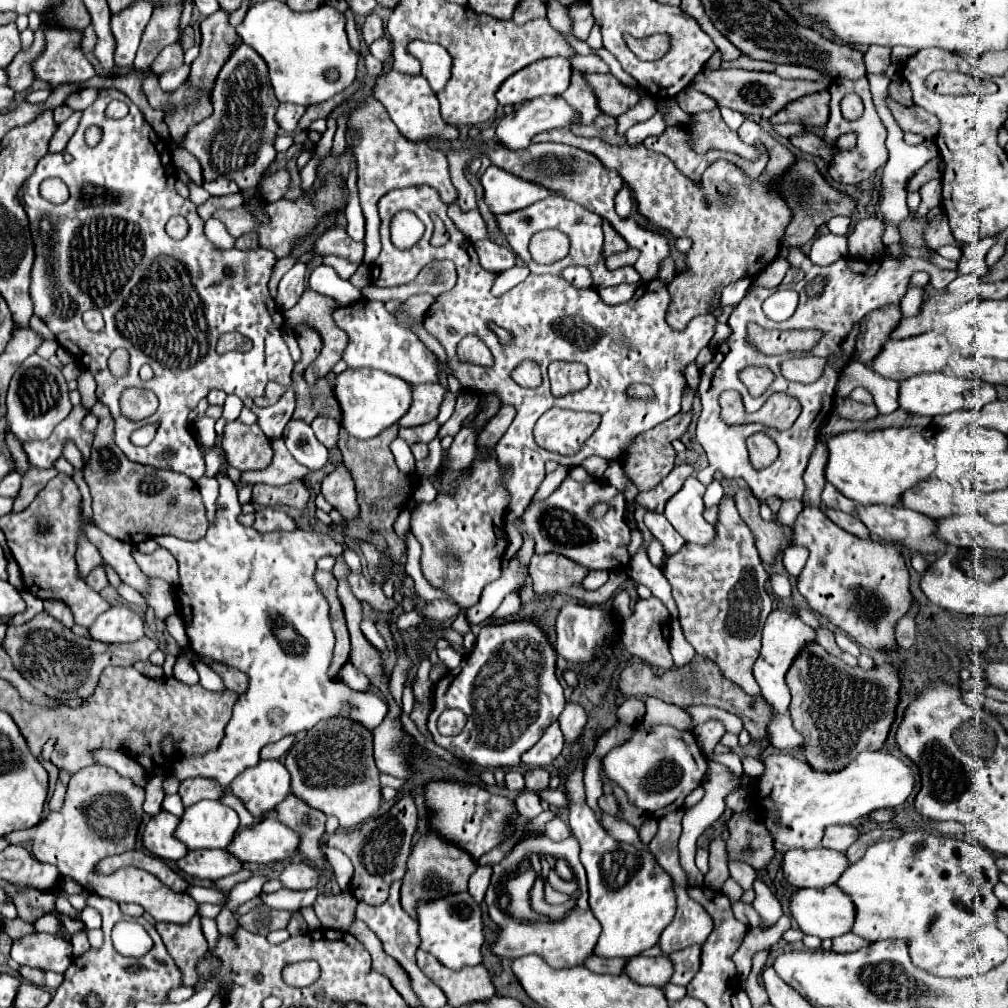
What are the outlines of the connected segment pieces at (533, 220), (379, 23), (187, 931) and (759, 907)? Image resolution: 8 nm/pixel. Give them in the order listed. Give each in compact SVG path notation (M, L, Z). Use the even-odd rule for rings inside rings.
M547 196L519 212L509 212L509 214L495 214L493 216L497 226L501 228L501 232L509 238L509 244L513 248L513 252L517 256L521 256L525 260L525 264L529 266L529 270L533 274L553 274L553 276L561 276L563 270L567 266L573 266L573 264L585 264L591 268L591 274L593 274L593 286L595 288L605 288L605 286L615 286L615 284L621 284L621 282L627 282L627 284L643 284L643 278L639 276L639 272L633 268L633 266L623 266L619 270L607 270L605 268L605 260L601 256L601 248L603 248L603 230L601 230L601 224L603 220L593 214L593 212L587 212L585 208L581 208L579 204L573 204L571 200L565 200L563 196ZM545 228L557 228L561 230L563 234L569 236L571 240L571 248L569 248L569 254L563 258L563 260L557 260L555 264L549 264L549 266L541 266L537 264L531 254L529 254L529 240L533 234L545 230Z
M369 14L365 18L365 24L361 28L361 34L363 34L363 40L367 44L371 44L375 38L383 36L385 34L385 26L383 26L383 20L377 16L377 14Z
M189 920L187 924L157 923L157 932L163 938L163 944L170 956L183 972L183 986L193 986L197 982L195 966L207 952L207 940L201 930L201 920ZM175 950L175 954L173 954Z
M755 880L755 900L753 900L753 908L759 912L759 916L763 918L765 926L763 928L769 928L773 926L779 918L781 918L781 904L779 900L773 896L773 892L761 882L761 880Z

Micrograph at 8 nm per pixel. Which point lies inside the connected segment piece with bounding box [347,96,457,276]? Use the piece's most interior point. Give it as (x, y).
(387, 160)

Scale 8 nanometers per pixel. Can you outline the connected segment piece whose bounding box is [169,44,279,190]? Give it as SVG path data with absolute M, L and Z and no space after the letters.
M241 44L241 48L223 64L211 90L211 102L213 114L193 126L187 136L183 136L183 144L175 144L175 140L169 140L169 144L173 148L183 146L199 160L203 182L229 178L237 182L241 190L257 186L263 172L275 160L275 138L279 132L279 124L275 120L279 102L271 92L271 80L267 80L265 60L253 48Z

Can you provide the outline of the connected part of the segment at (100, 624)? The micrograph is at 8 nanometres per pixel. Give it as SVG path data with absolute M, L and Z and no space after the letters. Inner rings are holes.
M111 606L107 612L95 618L89 634L93 640L107 644L137 642L139 638L143 638L143 620L127 606Z

